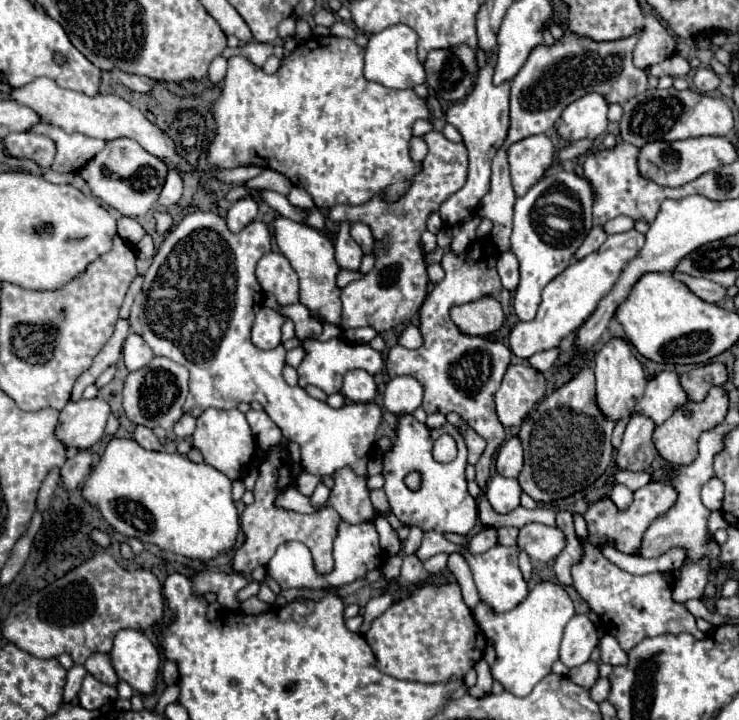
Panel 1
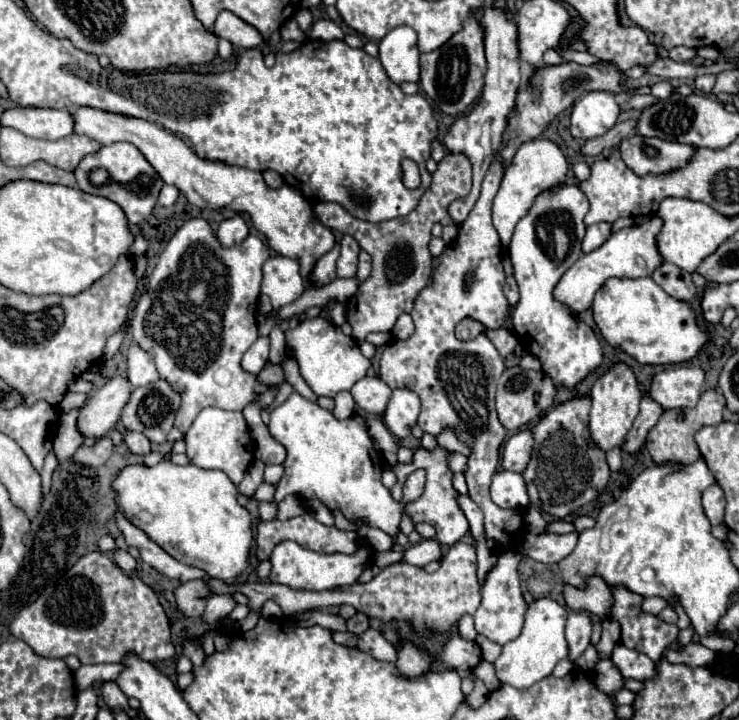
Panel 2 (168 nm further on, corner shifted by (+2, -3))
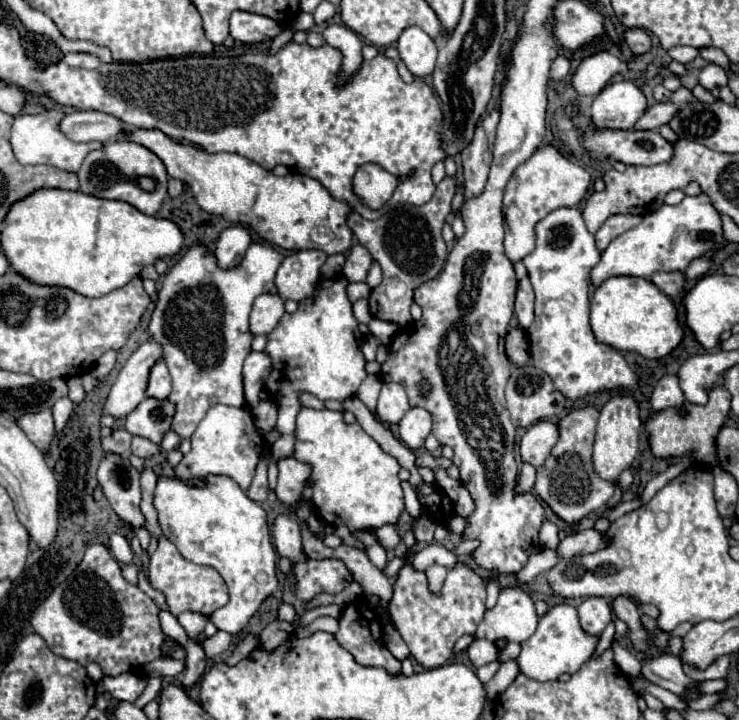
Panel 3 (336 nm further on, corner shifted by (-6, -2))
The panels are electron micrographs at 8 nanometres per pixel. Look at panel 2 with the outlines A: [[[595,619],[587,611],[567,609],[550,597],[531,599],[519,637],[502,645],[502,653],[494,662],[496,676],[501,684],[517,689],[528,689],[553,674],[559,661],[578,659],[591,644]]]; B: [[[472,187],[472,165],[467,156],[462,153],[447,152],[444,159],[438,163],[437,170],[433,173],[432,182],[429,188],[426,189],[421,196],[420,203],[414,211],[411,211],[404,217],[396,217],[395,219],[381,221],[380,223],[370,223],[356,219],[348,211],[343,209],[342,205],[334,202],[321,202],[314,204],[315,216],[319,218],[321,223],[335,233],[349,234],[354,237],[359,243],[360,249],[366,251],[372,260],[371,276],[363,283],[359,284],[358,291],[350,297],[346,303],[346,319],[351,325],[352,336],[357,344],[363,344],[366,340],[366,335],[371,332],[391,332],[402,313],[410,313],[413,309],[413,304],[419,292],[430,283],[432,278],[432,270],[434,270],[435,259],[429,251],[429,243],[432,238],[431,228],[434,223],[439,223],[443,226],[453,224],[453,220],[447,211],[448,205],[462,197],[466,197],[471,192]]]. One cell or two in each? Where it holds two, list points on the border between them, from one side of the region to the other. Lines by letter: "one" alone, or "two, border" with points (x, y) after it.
A: two, border (569, 610), (564, 629), (568, 645), (568, 658)
B: one

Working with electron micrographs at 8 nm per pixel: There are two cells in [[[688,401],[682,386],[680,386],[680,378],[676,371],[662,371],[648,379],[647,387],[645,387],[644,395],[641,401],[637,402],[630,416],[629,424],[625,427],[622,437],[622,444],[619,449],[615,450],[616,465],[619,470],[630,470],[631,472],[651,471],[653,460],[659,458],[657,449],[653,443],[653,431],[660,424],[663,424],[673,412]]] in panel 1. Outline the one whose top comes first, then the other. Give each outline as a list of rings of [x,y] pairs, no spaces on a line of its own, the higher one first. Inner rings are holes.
[[[662,371],[648,379],[644,395],[633,413],[653,420],[655,426],[663,424],[673,412],[688,401],[676,371]]]
[[[632,413],[629,424],[625,427],[622,444],[615,450],[616,465],[619,470],[631,472],[651,471],[653,460],[659,458],[657,449],[653,443],[653,420],[644,415]]]

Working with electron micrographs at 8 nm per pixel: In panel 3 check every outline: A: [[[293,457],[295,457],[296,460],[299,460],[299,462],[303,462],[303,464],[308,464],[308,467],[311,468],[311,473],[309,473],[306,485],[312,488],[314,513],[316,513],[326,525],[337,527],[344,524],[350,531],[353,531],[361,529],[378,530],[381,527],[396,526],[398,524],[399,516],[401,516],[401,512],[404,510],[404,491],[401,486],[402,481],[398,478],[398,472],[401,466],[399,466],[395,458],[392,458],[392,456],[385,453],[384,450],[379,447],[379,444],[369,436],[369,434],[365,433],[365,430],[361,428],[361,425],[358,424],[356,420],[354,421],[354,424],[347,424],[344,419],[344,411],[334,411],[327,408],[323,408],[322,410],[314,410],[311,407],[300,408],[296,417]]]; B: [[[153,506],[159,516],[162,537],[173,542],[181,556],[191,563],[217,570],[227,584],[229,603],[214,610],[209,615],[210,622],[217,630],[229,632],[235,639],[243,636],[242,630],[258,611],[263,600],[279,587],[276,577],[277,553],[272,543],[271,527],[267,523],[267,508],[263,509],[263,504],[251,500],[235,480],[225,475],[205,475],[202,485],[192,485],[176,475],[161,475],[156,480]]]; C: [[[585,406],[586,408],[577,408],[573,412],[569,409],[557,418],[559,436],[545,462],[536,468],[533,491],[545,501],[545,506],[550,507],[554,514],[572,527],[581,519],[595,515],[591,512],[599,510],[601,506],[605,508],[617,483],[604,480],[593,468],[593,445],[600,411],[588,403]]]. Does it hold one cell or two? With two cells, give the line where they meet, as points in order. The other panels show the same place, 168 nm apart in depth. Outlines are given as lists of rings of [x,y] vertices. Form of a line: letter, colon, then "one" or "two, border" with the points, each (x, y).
A: one
B: one
C: one

